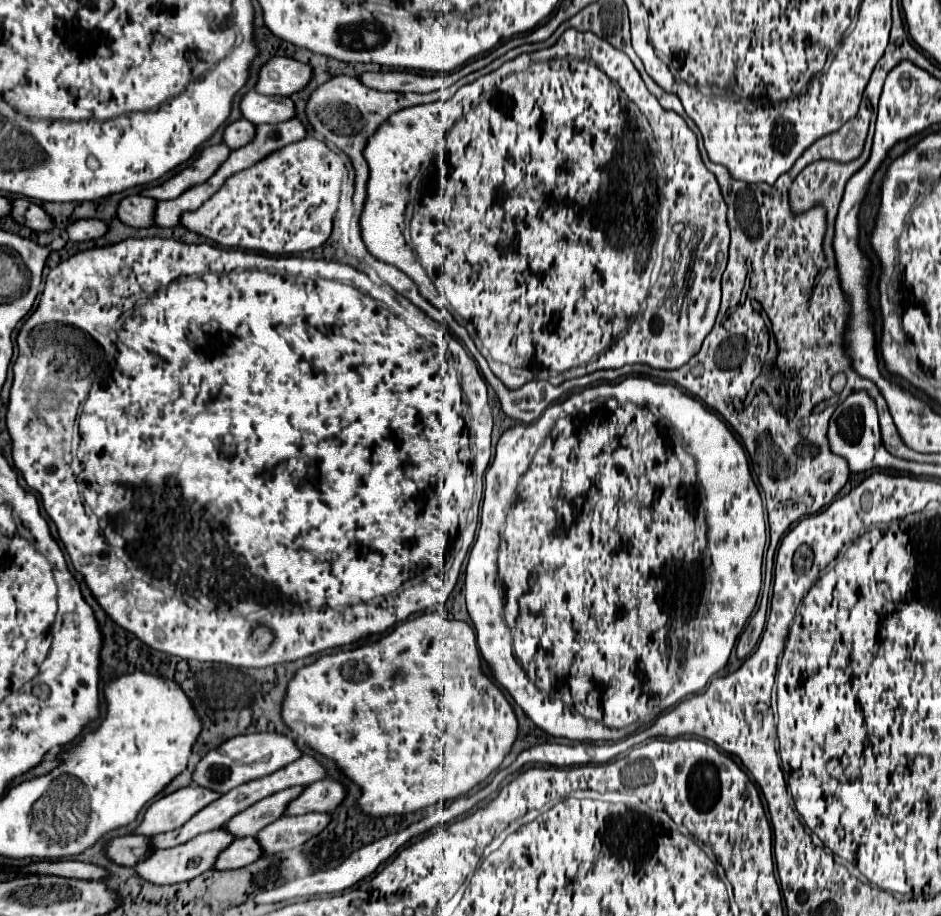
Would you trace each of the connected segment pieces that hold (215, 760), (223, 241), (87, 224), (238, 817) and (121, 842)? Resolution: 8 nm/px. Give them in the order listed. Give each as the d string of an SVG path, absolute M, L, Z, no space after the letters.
M252 733L252 735L238 735L224 741L218 749L212 749L208 755L200 759L194 769L192 783L216 793L228 793L230 789L244 785L248 781L260 779L286 767L288 763L296 761L302 753L298 751L296 743L286 735L272 735L272 733Z
M304 137L290 143L274 153L266 155L252 167L234 173L224 181L224 185L196 211L186 211L180 217L180 227L204 235L222 247L262 251L268 255L290 255L320 247L332 231L332 217L338 209L340 185L344 177L344 163L334 155L322 141L314 137Z
M80 219L66 225L66 235L68 235L68 241L72 243L92 241L92 239L102 237L104 233L106 233L106 225L98 219Z
M284 789L280 793L264 797L262 801L250 805L250 809L236 813L226 825L222 825L222 829L232 833L234 837L254 837L262 827L282 817L282 809L286 809L292 797L298 797L300 791L302 789Z
M126 835L126 837L114 837L106 843L104 847L106 857L116 863L116 865L136 865L138 861L142 861L142 857L150 855L150 843L148 837L142 835Z

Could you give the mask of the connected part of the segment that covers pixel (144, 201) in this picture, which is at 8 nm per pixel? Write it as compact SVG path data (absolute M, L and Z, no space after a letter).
M142 195L124 197L118 203L118 219L130 227L150 227L154 225L154 221L150 221L150 213L154 213L154 205L156 205L154 199Z

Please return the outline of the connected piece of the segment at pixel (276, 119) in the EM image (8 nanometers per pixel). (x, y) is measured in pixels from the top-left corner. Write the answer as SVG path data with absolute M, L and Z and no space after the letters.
M248 91L240 101L242 115L258 123L282 123L294 117L294 103L290 97L266 97L256 91Z

